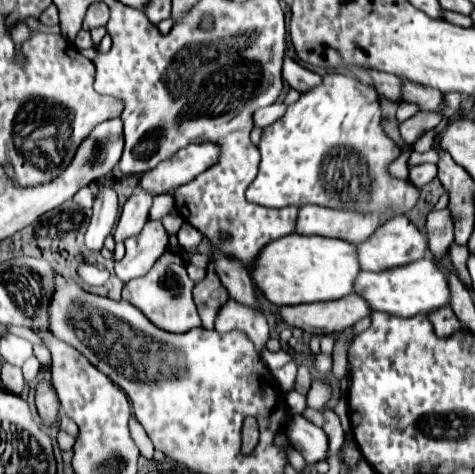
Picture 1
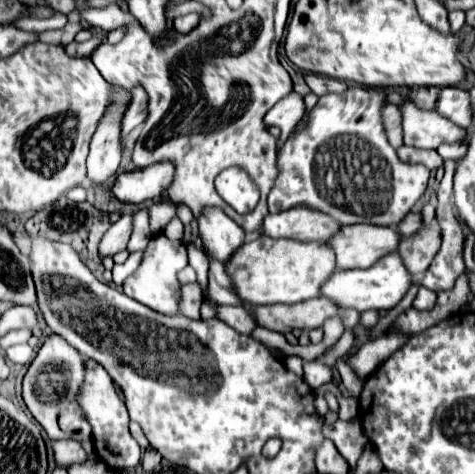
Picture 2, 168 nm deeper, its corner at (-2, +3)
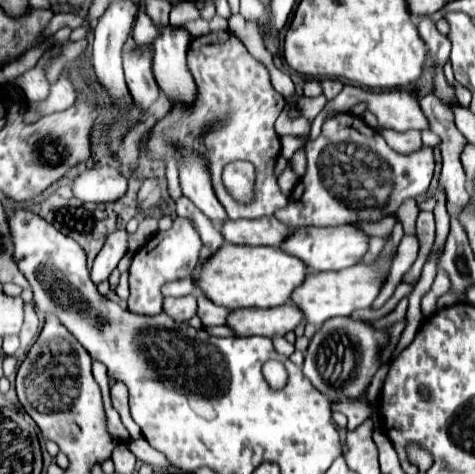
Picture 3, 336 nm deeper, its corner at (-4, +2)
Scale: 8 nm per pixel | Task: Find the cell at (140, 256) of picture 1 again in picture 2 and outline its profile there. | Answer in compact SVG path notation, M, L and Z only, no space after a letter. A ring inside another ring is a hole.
M133 252L133 254L129 254L129 258L123 264L115 264L113 266L113 284L121 286L127 276L131 276L137 270L137 264L141 262L141 256L143 256L143 252Z

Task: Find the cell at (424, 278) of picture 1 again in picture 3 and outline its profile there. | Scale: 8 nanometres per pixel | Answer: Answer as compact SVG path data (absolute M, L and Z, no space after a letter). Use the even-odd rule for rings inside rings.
M397 223L395 231L393 231L393 237L387 241L387 245L383 247L381 255L377 257L377 261L373 265L359 263L355 267L347 267L347 269L341 269L341 271L311 271L309 269L309 277L305 279L305 283L301 287L295 289L295 293L291 297L305 315L305 323L301 323L295 329L297 337L303 335L303 327L307 323L313 323L315 327L321 327L323 321L327 321L331 317L341 317L341 315L347 317L349 313L353 313L357 309L369 309L371 303L381 293L385 281L387 281L391 261L397 253L397 247L399 247L401 239L403 239L403 227L401 227L401 223Z

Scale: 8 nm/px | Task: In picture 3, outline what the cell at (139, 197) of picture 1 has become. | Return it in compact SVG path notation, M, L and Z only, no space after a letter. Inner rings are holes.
M119 229L119 233L111 233L111 237L107 237L103 249L99 251L99 255L95 257L93 267L91 267L91 279L95 283L107 279L109 273L123 259L123 255L127 253L127 237L129 237L129 233L125 229Z

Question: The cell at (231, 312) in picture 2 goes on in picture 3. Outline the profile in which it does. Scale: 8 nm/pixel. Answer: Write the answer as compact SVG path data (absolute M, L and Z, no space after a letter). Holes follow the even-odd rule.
M199 293L197 303L199 303L197 315L201 317L201 321L203 321L203 325L205 325L205 327L211 327L211 325L227 325L229 309L213 305L213 301L209 301L203 293Z

